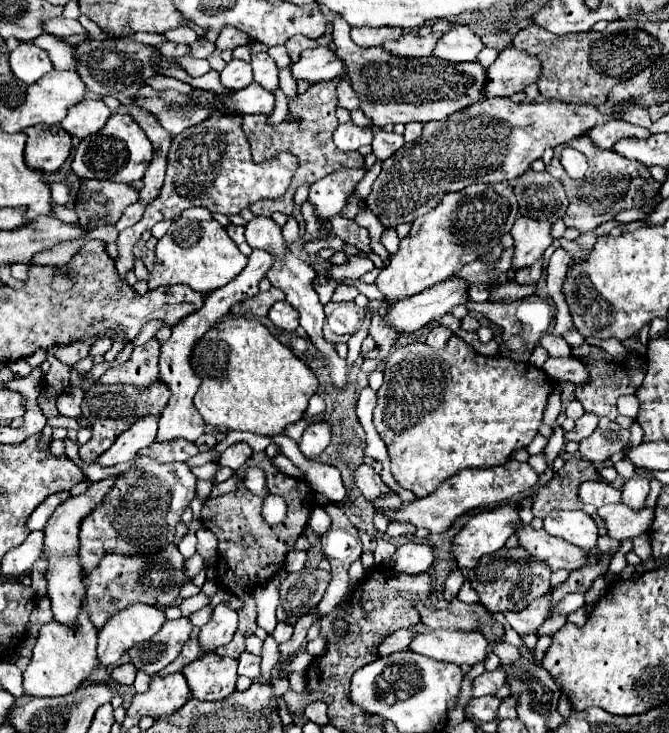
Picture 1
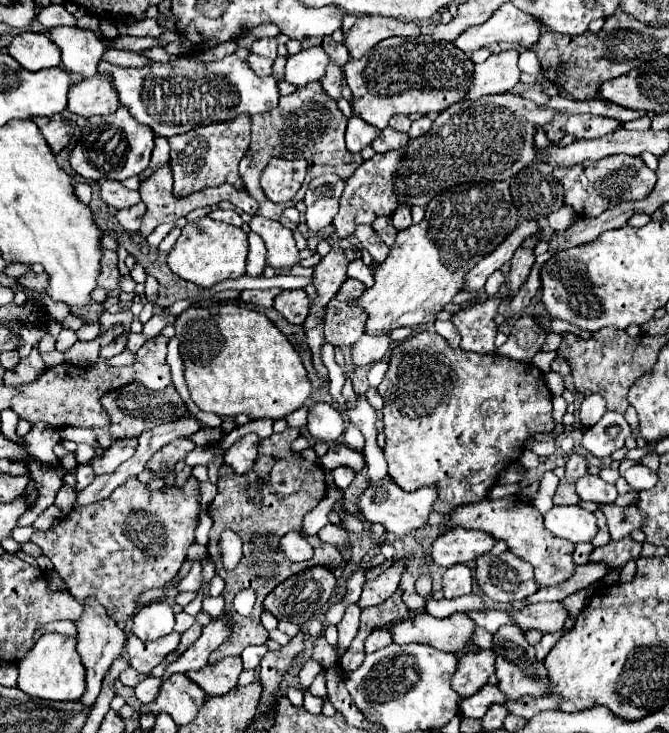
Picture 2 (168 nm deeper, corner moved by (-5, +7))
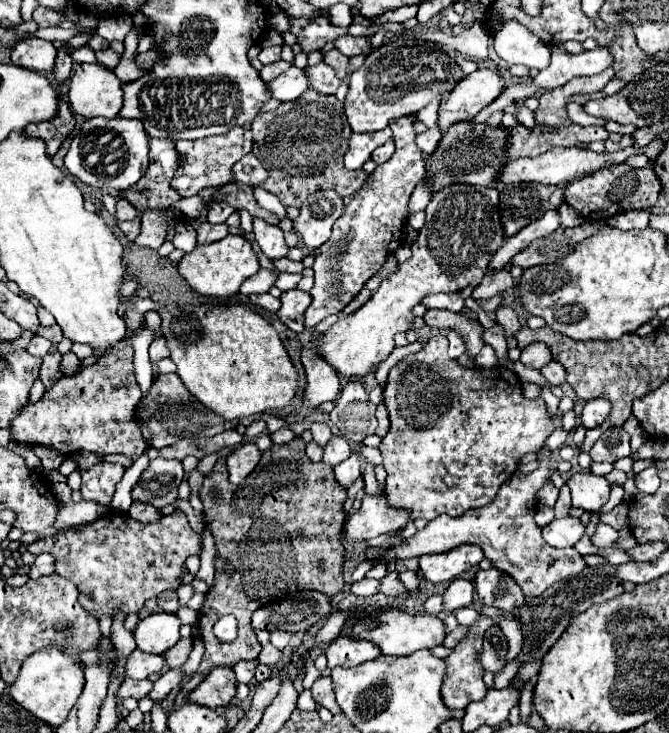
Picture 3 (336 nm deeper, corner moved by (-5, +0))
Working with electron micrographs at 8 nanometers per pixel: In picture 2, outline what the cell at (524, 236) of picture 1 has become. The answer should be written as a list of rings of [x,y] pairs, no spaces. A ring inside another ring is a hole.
[[[533,235],[533,237],[529,237],[519,249],[517,249],[517,253],[513,255],[513,259],[511,259],[511,271],[509,271],[509,281],[507,281],[507,297],[511,299],[519,289],[521,289],[521,285],[527,281],[527,277],[529,277],[529,271],[531,271],[531,267],[533,267],[533,261],[535,261],[535,257],[533,257],[533,245],[537,243],[537,235]]]

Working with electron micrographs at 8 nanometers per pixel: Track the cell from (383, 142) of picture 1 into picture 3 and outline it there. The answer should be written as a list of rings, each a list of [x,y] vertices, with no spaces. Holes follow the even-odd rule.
[[[389,138],[383,146],[379,146],[375,152],[373,152],[373,160],[377,162],[377,164],[381,164],[381,162],[385,162],[385,160],[389,160],[391,156],[393,156],[393,152],[395,152],[395,144],[393,144],[393,140]]]

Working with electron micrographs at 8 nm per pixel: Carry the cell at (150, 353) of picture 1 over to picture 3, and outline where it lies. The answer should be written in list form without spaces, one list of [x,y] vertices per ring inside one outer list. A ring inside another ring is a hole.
[[[119,342],[97,358],[93,366],[83,366],[73,376],[61,376],[39,402],[27,402],[19,410],[9,428],[11,438],[33,446],[51,446],[61,454],[89,450],[93,454],[125,454],[137,460],[145,452],[147,442],[133,422],[141,388],[135,382],[129,352],[131,346]]]

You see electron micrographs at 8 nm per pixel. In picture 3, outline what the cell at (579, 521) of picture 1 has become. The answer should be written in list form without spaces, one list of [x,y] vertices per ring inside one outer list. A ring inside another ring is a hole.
[[[565,516],[565,518],[555,518],[551,524],[543,528],[543,538],[547,544],[555,548],[567,548],[575,546],[585,534],[585,524],[579,518]]]

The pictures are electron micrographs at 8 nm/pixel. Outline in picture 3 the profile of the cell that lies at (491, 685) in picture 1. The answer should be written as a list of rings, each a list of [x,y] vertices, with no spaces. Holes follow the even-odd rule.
[[[481,616],[479,622],[475,622],[471,626],[471,632],[455,646],[453,654],[449,658],[445,658],[447,662],[447,674],[445,674],[445,682],[441,686],[441,696],[445,700],[445,704],[449,704],[449,708],[467,708],[469,702],[475,702],[475,700],[481,700],[487,692],[487,686],[483,682],[483,668],[481,668],[481,662],[479,662],[479,650],[483,648],[483,632],[493,626],[493,620],[489,616]]]

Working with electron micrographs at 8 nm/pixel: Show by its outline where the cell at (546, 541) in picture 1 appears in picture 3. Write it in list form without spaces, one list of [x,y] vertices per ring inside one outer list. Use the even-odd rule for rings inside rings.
[[[545,456],[543,464],[535,472],[531,472],[527,478],[519,480],[517,476],[513,476],[511,480],[507,480],[499,488],[495,500],[487,504],[485,508],[469,510],[457,518],[437,516],[437,520],[431,520],[409,542],[395,546],[383,556],[387,556],[387,560],[411,558],[411,556],[423,556],[423,554],[433,554],[433,552],[435,554],[447,552],[461,544],[477,544],[483,548],[485,558],[489,558],[495,568],[511,574],[517,580],[525,596],[541,596],[555,582],[577,576],[585,568],[585,562],[575,548],[559,550],[559,548],[549,546],[541,536],[541,526],[533,520],[535,494],[543,486],[543,482],[549,478],[549,464],[551,464],[549,456]]]

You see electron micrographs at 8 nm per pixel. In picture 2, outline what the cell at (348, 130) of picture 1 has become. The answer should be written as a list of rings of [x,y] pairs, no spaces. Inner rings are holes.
[[[351,117],[347,123],[347,133],[345,133],[345,141],[347,141],[347,149],[351,153],[359,153],[363,151],[367,145],[373,143],[373,139],[379,135],[379,129],[373,129],[373,125],[361,121],[359,117]]]

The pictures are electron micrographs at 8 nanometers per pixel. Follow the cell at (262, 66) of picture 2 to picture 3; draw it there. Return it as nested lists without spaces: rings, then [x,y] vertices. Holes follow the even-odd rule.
[[[277,60],[277,62],[273,62],[273,64],[263,66],[263,68],[259,70],[259,76],[263,78],[263,82],[271,82],[271,80],[275,80],[275,78],[277,78],[281,72],[285,72],[287,68],[291,68],[291,64],[289,64],[289,62]]]

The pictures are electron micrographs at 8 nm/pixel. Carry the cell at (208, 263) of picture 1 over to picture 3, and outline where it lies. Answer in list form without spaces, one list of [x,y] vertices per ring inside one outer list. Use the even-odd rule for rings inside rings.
[[[229,234],[211,244],[197,244],[193,252],[181,258],[177,270],[189,282],[189,286],[203,296],[233,296],[239,292],[243,280],[257,274],[259,260],[251,244],[241,234]]]

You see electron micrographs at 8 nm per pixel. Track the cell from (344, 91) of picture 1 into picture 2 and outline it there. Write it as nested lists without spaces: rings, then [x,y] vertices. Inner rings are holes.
[[[329,63],[325,69],[325,77],[321,77],[319,83],[325,89],[325,93],[329,93],[329,97],[339,99],[341,97],[341,67]]]

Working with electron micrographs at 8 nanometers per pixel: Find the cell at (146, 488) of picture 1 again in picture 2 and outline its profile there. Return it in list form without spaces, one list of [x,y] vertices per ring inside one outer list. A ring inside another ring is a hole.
[[[131,477],[131,479],[127,479],[117,491],[113,491],[113,493],[109,495],[109,498],[71,511],[57,527],[53,527],[53,529],[49,529],[49,531],[35,531],[35,533],[31,535],[31,541],[37,543],[37,545],[43,549],[43,555],[47,555],[47,557],[53,561],[55,571],[57,571],[59,577],[65,581],[67,591],[69,591],[77,601],[85,601],[85,597],[93,597],[93,599],[97,599],[97,601],[105,607],[107,617],[111,617],[111,619],[117,621],[117,623],[119,623],[119,621],[127,621],[127,619],[131,619],[133,613],[135,613],[135,599],[137,599],[143,591],[153,589],[153,587],[163,587],[167,581],[171,581],[171,579],[177,575],[177,571],[181,569],[183,561],[187,559],[187,549],[195,543],[195,527],[197,527],[197,523],[199,523],[199,511],[201,511],[201,507],[199,507],[197,483],[199,483],[199,481],[197,481],[195,477],[189,477],[189,481],[185,483],[183,489],[167,487],[165,491],[155,491],[155,493],[151,493],[151,491],[147,491],[147,485],[143,485],[143,483],[137,481],[137,477]]]

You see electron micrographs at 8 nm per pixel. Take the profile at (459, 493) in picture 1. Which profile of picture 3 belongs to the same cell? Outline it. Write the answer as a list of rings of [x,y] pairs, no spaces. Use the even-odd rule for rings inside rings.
[[[365,464],[363,480],[365,480],[365,494],[361,500],[361,508],[343,526],[347,540],[361,542],[381,534],[401,532],[409,524],[411,512],[405,508],[389,506],[385,492],[379,490],[379,484],[375,480],[373,464]]]

